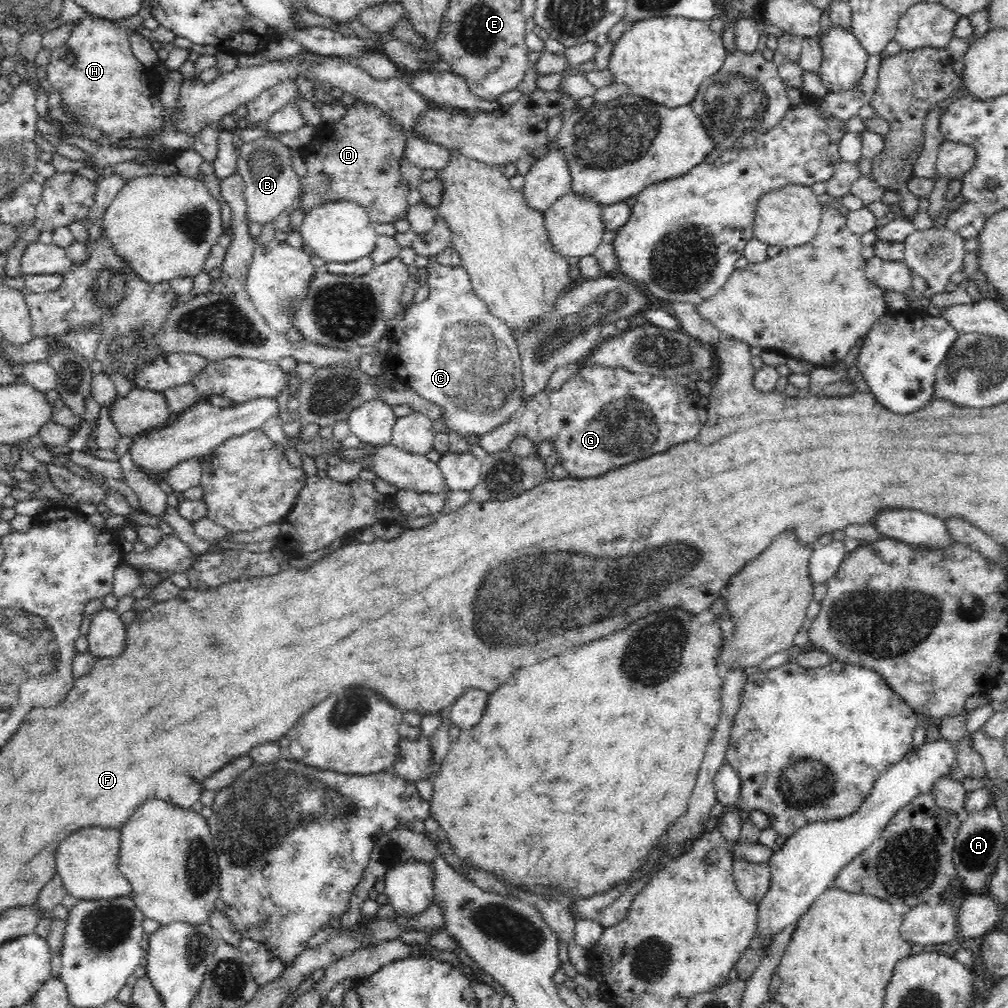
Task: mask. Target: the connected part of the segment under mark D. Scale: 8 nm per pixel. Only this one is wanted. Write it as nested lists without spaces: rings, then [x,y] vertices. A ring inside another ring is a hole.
[[[357,99],[347,107],[347,113],[336,124],[322,126],[314,138],[301,152],[307,166],[306,174],[301,178],[301,207],[308,214],[315,206],[340,200],[354,202],[366,209],[370,222],[376,224],[394,224],[407,217],[408,185],[402,180],[400,160],[405,151],[408,133],[406,129],[382,109]]]

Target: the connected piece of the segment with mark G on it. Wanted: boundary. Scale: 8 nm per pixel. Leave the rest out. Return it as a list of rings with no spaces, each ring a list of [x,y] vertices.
[[[590,364],[582,366],[559,390],[544,389],[523,401],[512,420],[479,438],[479,446],[490,454],[509,450],[513,441],[521,435],[532,440],[536,446],[544,440],[552,441],[554,455],[558,463],[569,472],[570,477],[591,479],[626,464],[632,464],[640,458],[664,452],[674,444],[688,444],[688,440],[696,438],[702,429],[698,418],[698,410],[702,409],[701,399],[702,395],[696,387],[696,381],[688,375],[659,377],[648,373],[630,372],[626,367]]]

